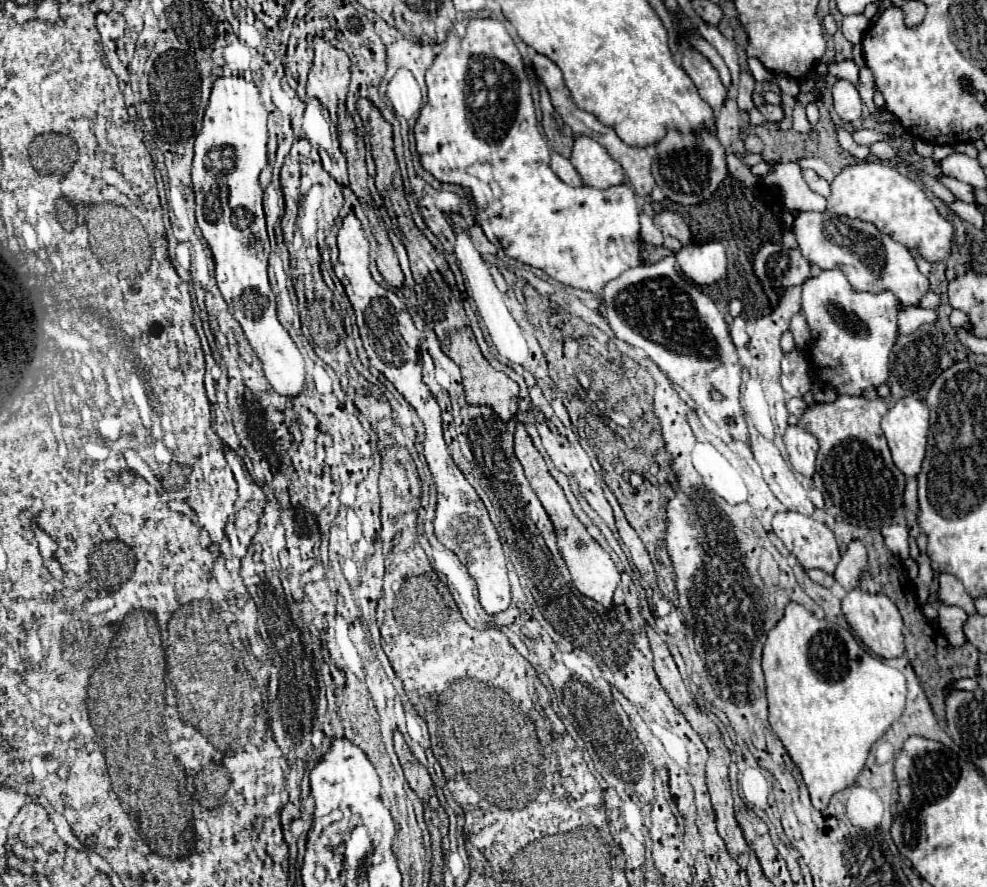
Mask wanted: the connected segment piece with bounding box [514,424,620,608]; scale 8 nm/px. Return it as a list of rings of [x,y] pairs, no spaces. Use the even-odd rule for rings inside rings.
[[[518,424],[516,426],[516,432],[514,432],[514,450],[516,450],[516,456],[518,460],[522,462],[524,466],[524,472],[526,472],[526,478],[530,482],[530,486],[534,488],[534,492],[538,494],[542,506],[546,508],[554,528],[556,528],[556,536],[558,536],[558,548],[560,548],[560,554],[570,570],[570,576],[572,576],[572,582],[574,586],[588,598],[596,600],[598,604],[610,608],[612,606],[612,596],[614,596],[614,590],[616,586],[620,584],[620,572],[616,568],[616,564],[612,562],[610,554],[606,550],[602,550],[602,546],[586,532],[584,524],[574,516],[560,484],[550,476],[548,468],[546,468],[546,462],[542,458],[542,454],[534,448],[532,444],[532,438],[528,436],[524,424]]]

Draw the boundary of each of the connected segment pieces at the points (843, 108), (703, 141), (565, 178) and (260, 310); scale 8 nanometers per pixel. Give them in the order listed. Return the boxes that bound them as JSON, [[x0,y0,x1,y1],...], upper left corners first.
[[832,80,862,122],[652,130,728,204],[550,152,584,186],[192,76,304,396]]

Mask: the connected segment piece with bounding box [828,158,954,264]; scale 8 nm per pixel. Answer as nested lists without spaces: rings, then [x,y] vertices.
[[[876,158],[862,160],[844,168],[830,186],[830,212],[874,224],[878,232],[888,234],[892,240],[904,244],[908,250],[916,250],[930,264],[950,258],[954,238],[952,224],[936,210],[922,184],[892,166],[890,162],[882,162]]]

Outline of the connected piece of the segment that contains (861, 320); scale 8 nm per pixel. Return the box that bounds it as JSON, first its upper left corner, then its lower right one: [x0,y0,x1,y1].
[802,270,898,396]

